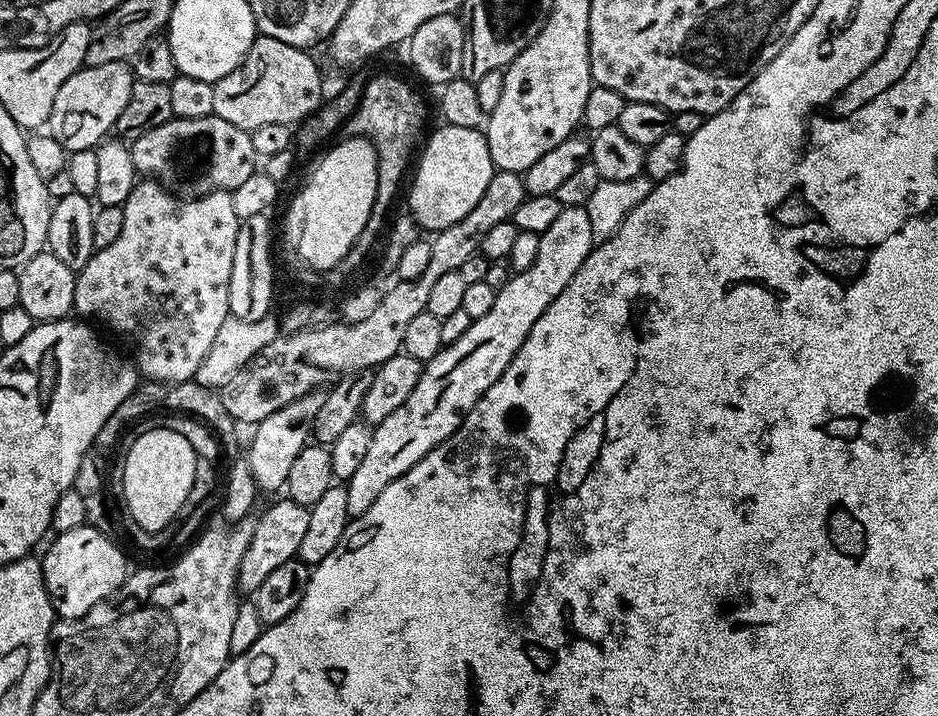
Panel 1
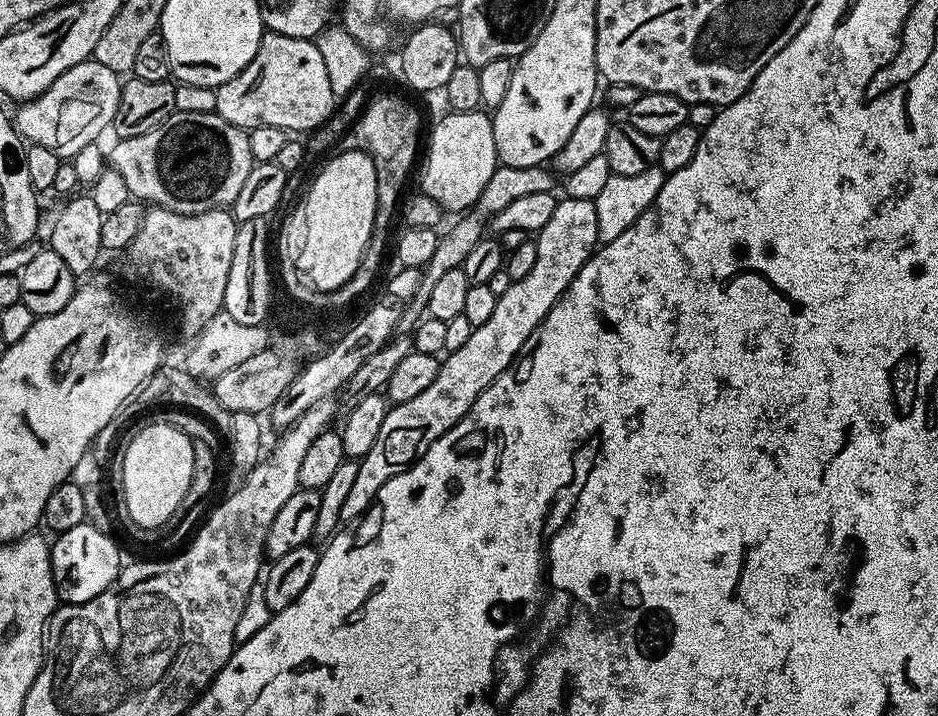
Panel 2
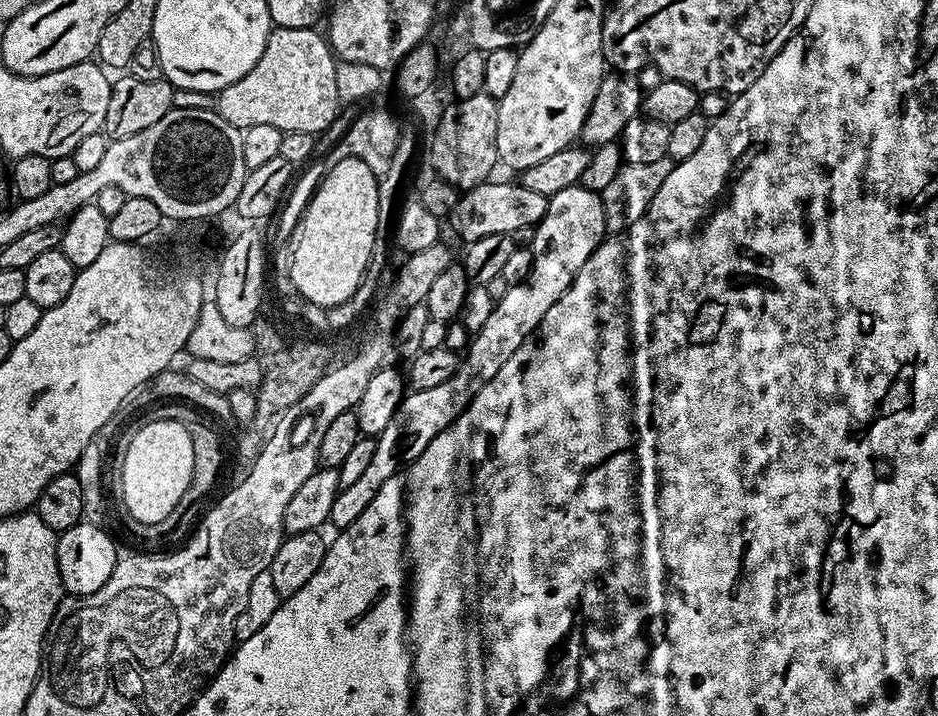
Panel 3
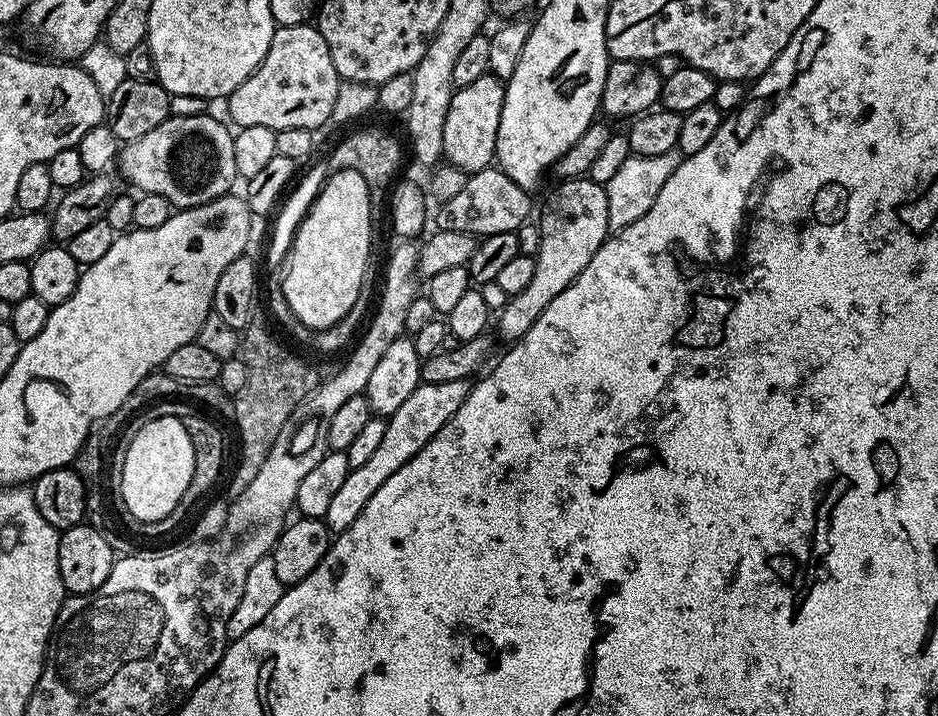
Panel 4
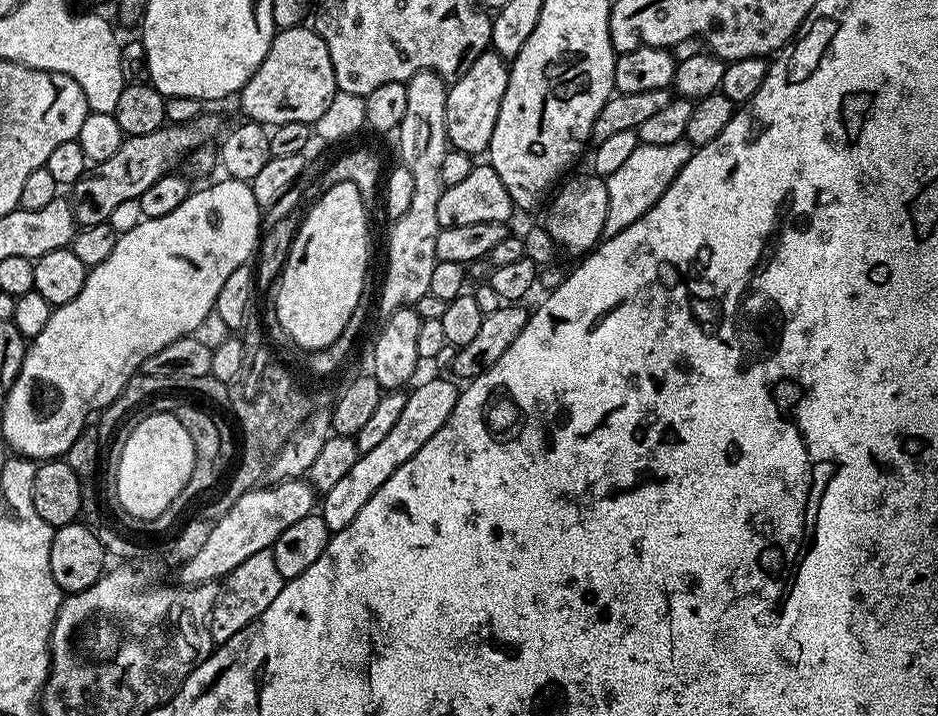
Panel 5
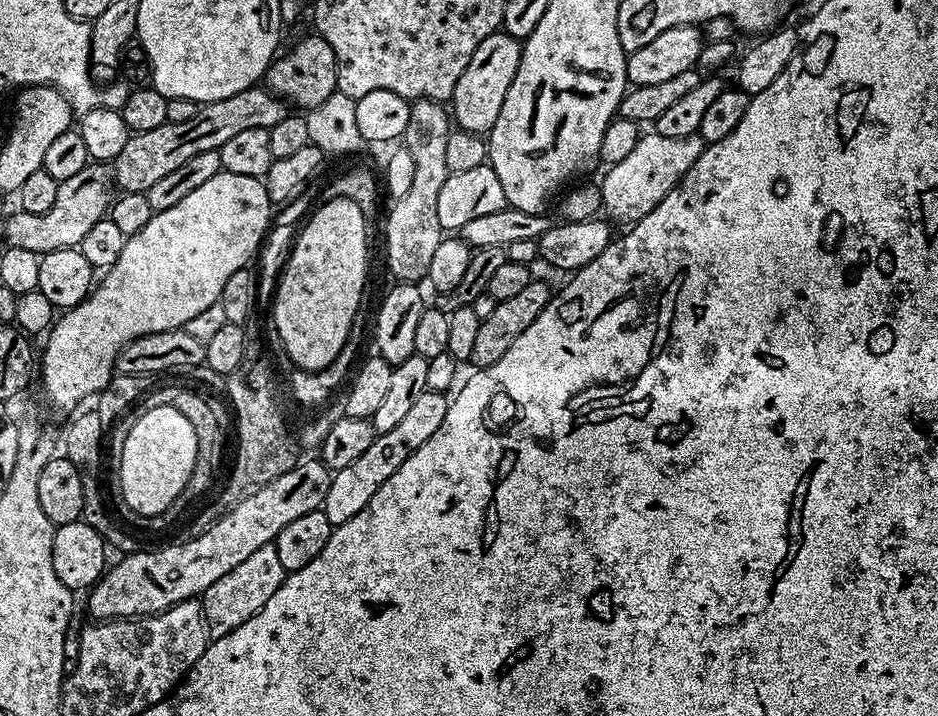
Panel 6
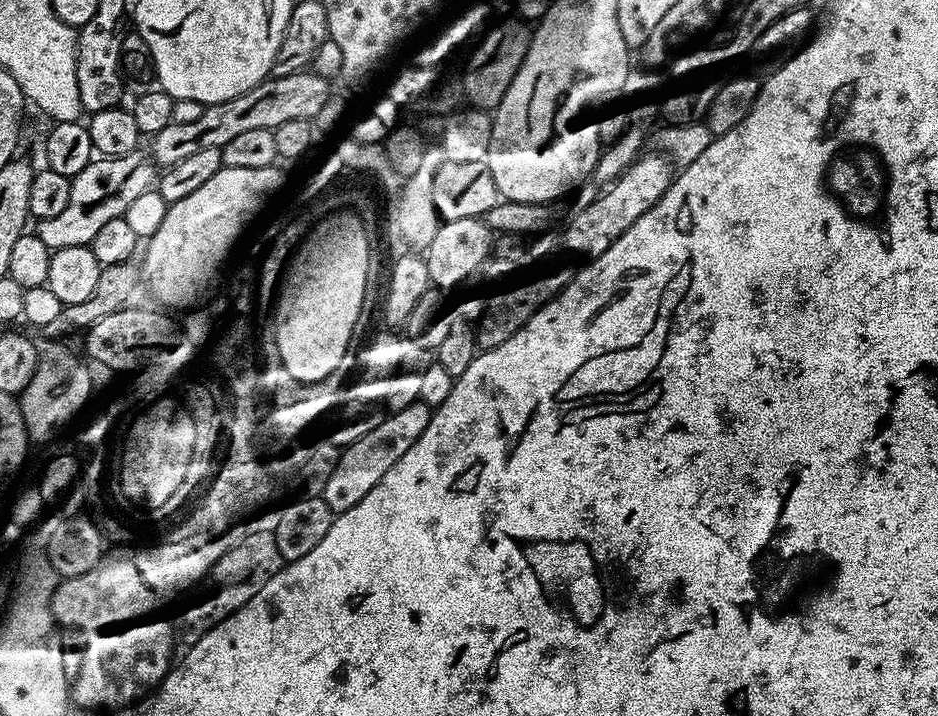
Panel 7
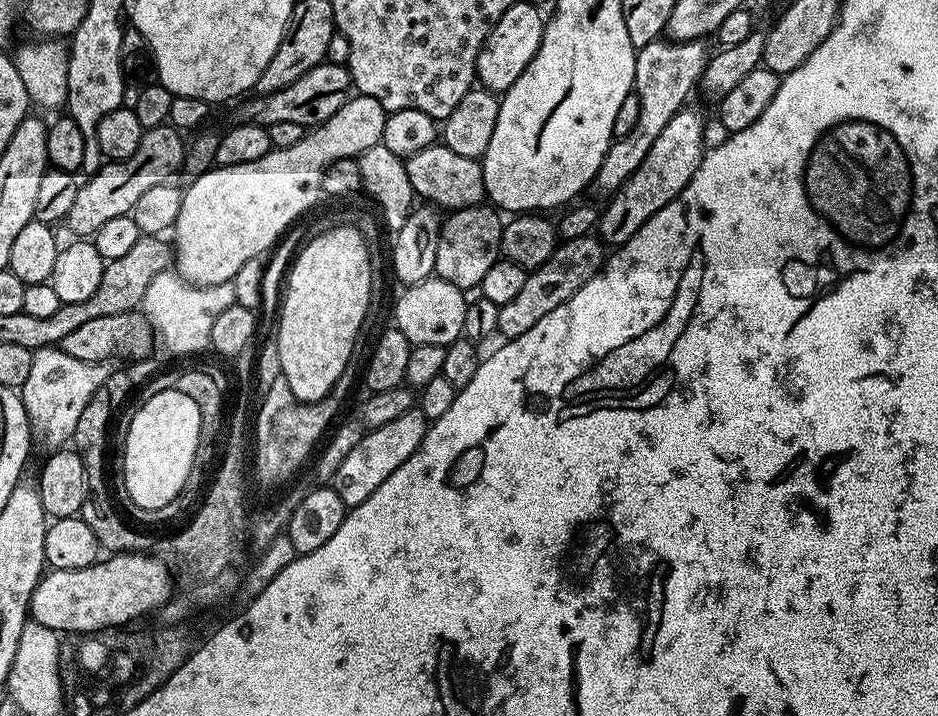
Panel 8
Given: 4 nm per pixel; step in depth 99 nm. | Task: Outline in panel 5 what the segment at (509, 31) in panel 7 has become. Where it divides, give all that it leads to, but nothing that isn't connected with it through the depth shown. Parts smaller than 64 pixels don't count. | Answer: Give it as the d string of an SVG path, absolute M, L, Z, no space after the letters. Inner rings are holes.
M491 50L481 51L477 60L459 73L458 79L448 89L446 98L446 126L451 147L469 154L487 153L488 143L498 122L498 110L508 85L509 65Z

